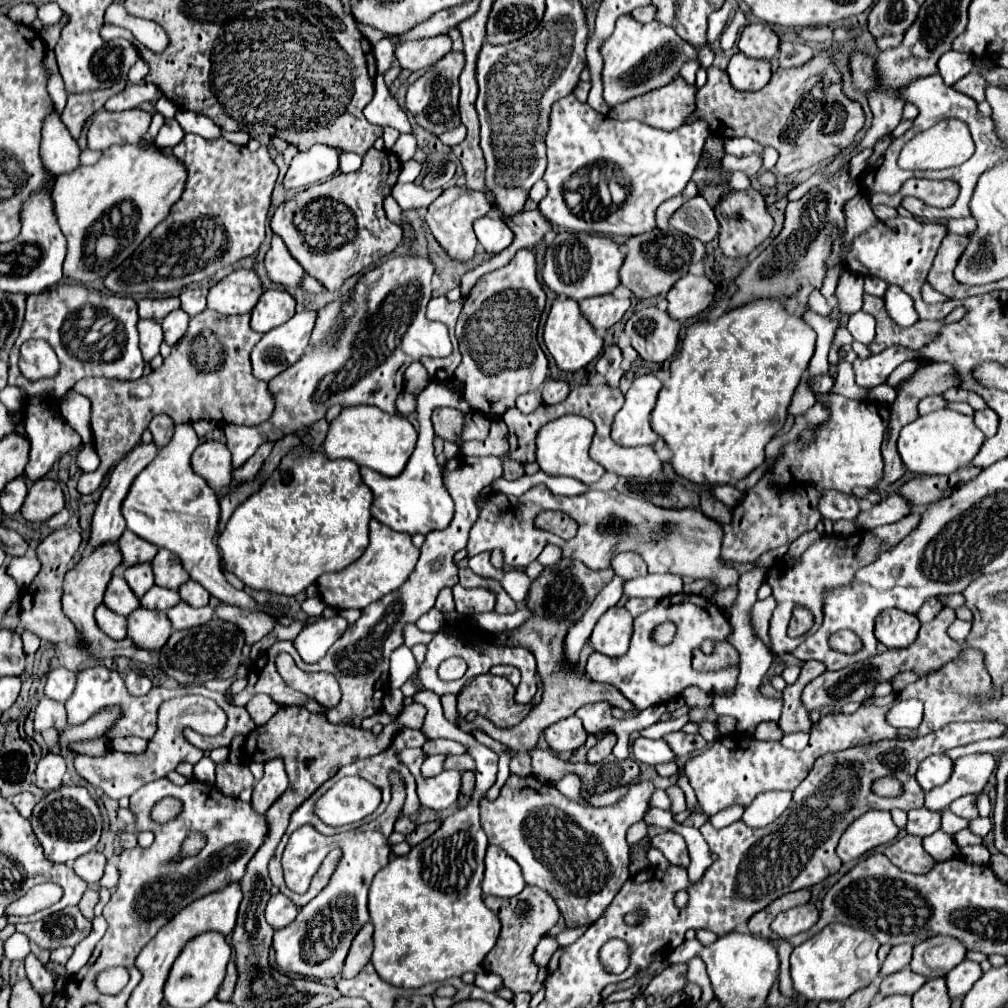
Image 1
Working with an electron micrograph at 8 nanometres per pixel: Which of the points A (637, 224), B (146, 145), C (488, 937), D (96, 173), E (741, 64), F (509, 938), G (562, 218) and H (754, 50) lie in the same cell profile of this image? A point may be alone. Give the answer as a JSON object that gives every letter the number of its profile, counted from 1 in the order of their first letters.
{"A":1,"B":2,"C":3,"D":2,"E":4,"F":5,"G":1,"H":6}

